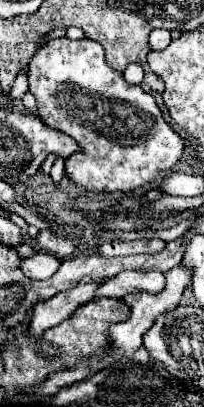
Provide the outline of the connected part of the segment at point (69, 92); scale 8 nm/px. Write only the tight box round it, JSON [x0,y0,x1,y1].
[27,38,185,194]

